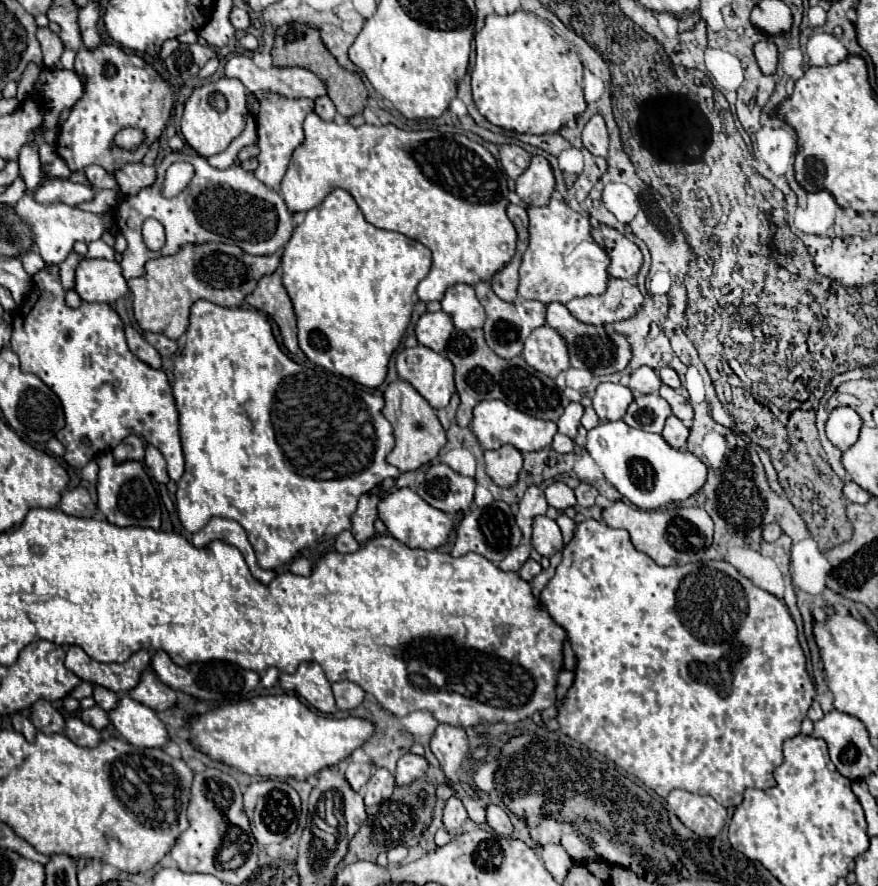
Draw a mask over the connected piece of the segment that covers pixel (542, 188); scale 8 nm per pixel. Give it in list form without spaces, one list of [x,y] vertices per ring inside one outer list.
[[[535,155],[515,185],[515,191],[525,199],[527,205],[549,205],[551,193],[555,191],[555,175],[549,161],[541,155]]]

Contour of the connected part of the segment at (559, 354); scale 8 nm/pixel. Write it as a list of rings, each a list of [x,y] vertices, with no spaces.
[[[549,325],[537,327],[527,339],[523,359],[543,375],[555,379],[561,371],[569,369],[569,355],[561,335]]]

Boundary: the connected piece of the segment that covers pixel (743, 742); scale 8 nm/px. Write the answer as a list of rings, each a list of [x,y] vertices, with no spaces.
[[[583,519],[581,523],[577,523],[577,529],[575,529],[575,535],[569,543],[565,543],[563,547],[563,559],[561,563],[557,565],[555,569],[555,575],[551,577],[551,581],[545,585],[545,589],[541,591],[541,601],[545,603],[549,615],[553,617],[555,623],[559,623],[567,635],[569,635],[569,641],[571,641],[571,647],[575,651],[575,657],[577,657],[577,667],[575,667],[575,679],[573,679],[573,685],[569,687],[569,691],[565,693],[565,697],[557,703],[557,721],[559,721],[559,727],[561,727],[561,733],[569,735],[571,739],[583,743],[585,747],[601,753],[601,755],[607,755],[617,767],[629,771],[631,775],[639,777],[647,787],[651,787],[657,795],[661,797],[667,797],[671,789],[685,789],[689,793],[699,793],[699,795],[711,795],[715,801],[719,801],[723,807],[737,807],[741,801],[743,801],[743,791],[747,787],[757,787],[757,789],[767,789],[771,785],[775,785],[775,779],[773,779],[773,769],[779,767],[783,763],[783,753],[781,753],[781,745],[785,739],[789,737],[795,737],[799,733],[799,727],[801,727],[801,721],[803,721],[803,711],[807,715],[807,709],[813,701],[813,695],[815,695],[815,685],[811,683],[807,671],[805,671],[805,655],[799,647],[799,641],[797,641],[797,629],[795,629],[795,623],[787,611],[787,607],[771,593],[755,587],[749,579],[745,579],[743,575],[739,575],[739,571],[725,563],[725,561],[705,561],[705,563],[687,563],[687,565],[673,565],[673,567],[659,567],[651,557],[647,557],[645,553],[639,553],[633,545],[631,545],[631,539],[629,539],[629,533],[625,529],[613,529],[613,527],[607,527],[603,521],[595,521],[595,519]]]

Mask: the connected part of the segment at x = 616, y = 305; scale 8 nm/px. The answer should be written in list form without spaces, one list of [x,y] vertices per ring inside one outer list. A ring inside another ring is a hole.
[[[609,279],[607,291],[601,297],[583,297],[567,303],[571,315],[583,323],[603,325],[635,317],[643,307],[641,291],[625,279]]]

